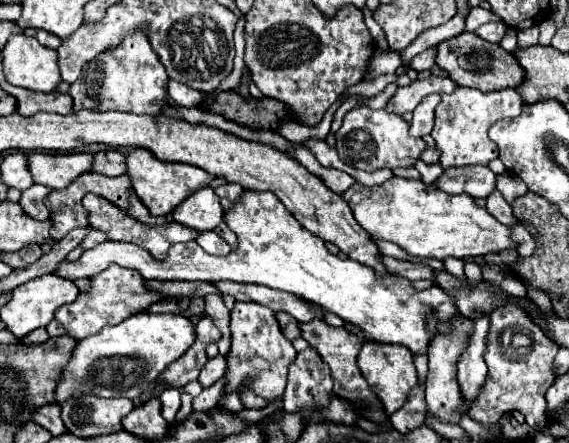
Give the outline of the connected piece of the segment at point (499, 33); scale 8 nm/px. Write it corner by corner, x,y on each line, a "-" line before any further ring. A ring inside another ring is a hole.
492,21
492,23
486,23
486,25
478,27
476,33
478,33
482,39
490,41
490,43
500,43
500,39
506,35
506,29
508,29
508,27
506,27
502,21

